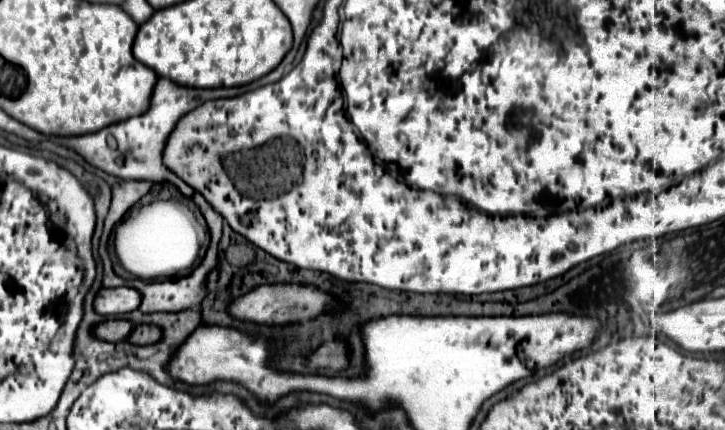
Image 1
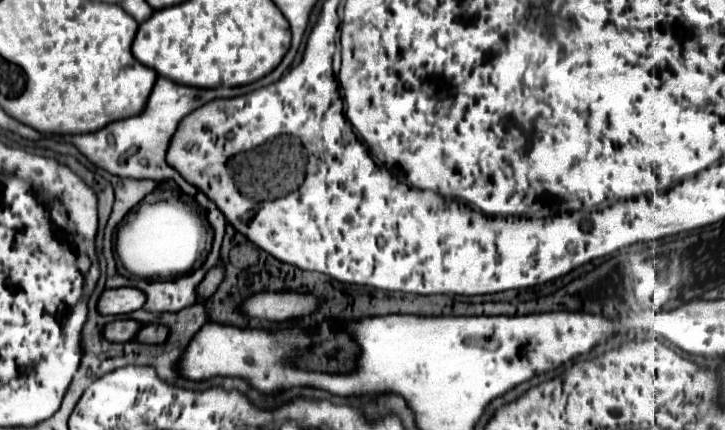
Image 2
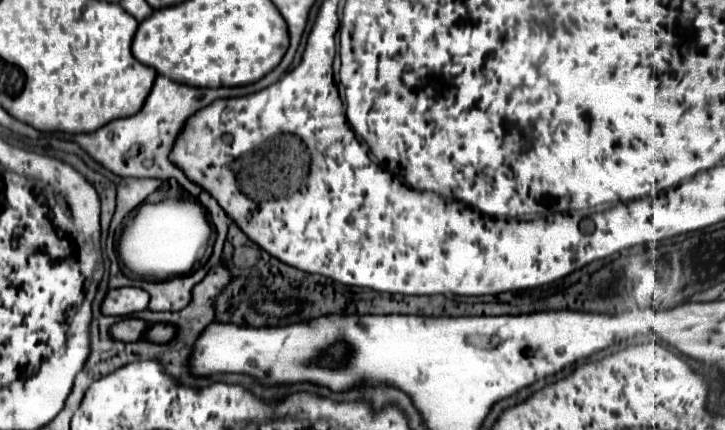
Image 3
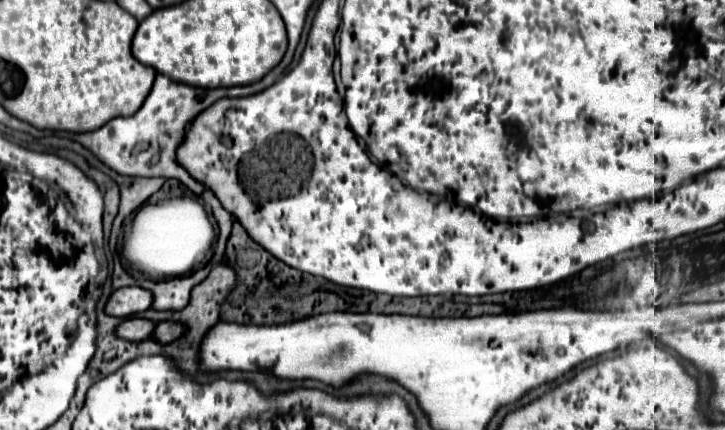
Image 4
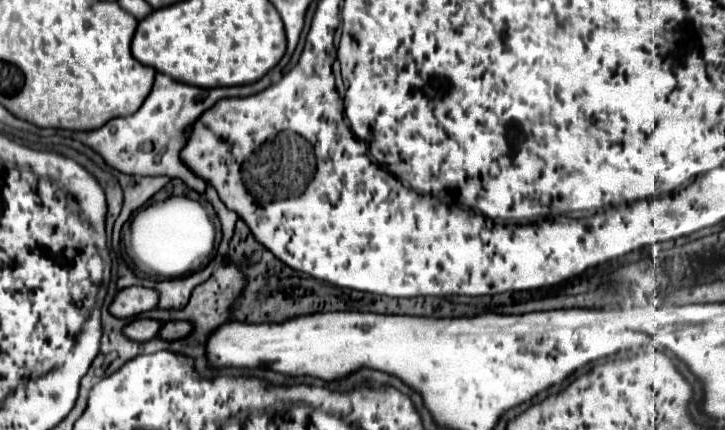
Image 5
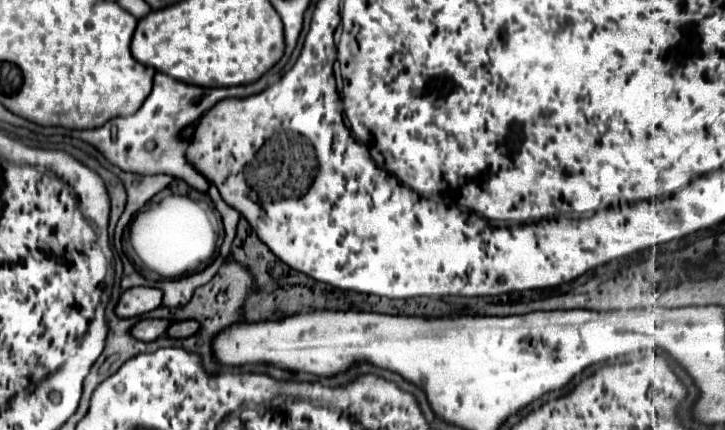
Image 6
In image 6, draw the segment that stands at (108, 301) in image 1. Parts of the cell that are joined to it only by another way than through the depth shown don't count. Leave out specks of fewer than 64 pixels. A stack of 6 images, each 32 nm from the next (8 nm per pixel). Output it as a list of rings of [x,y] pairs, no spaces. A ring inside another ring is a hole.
[[[130,288],[124,290],[118,304],[114,306],[116,316],[120,318],[136,318],[142,316],[154,308],[158,308],[162,304],[162,292],[156,288]]]

